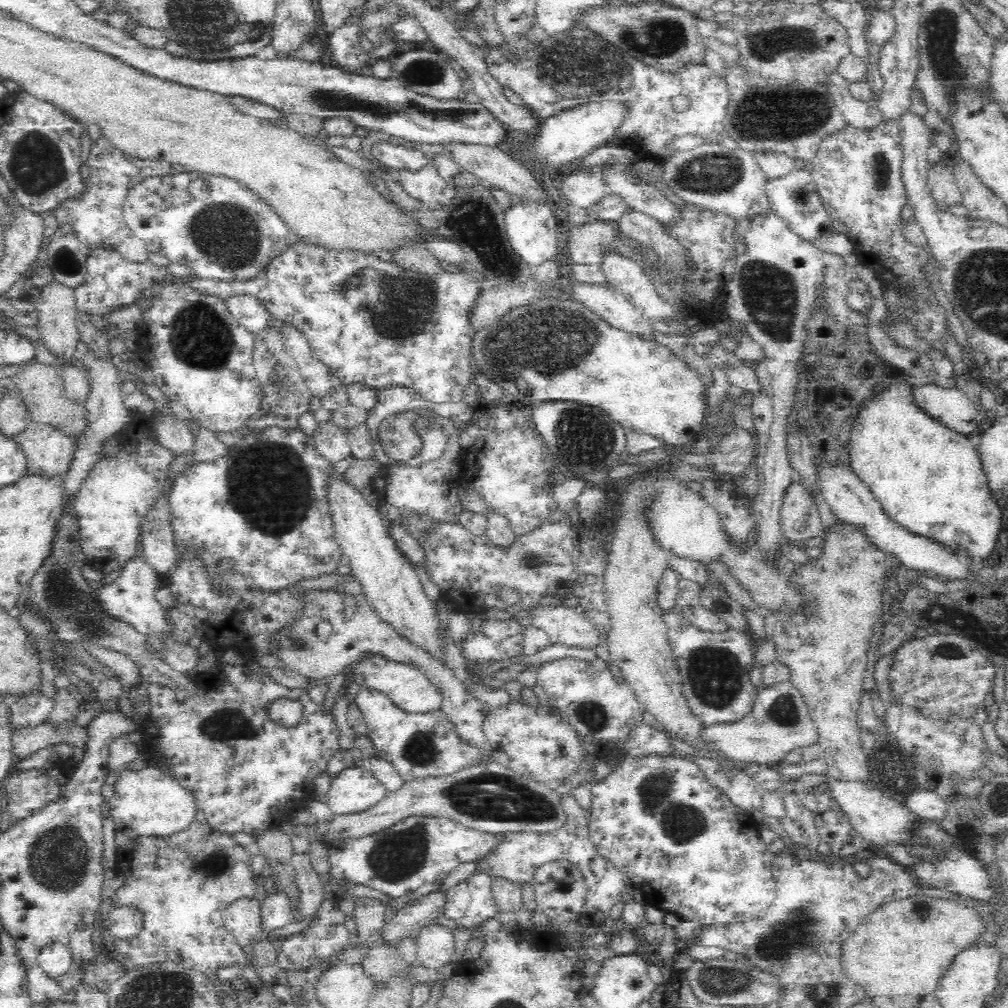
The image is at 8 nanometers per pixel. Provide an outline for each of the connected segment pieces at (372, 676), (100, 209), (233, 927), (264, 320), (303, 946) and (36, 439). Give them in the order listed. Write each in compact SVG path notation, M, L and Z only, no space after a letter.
M383 656L362 658L348 672L349 677L360 684L383 692L400 710L406 713L424 714L441 708L441 694L435 685L414 665L388 660Z
M104 136L92 142L87 164L90 174L86 194L82 198L67 199L53 209L57 222L70 227L70 231L80 243L80 249L87 254L99 249L108 249L120 254L129 263L145 262L150 253L144 242L127 227L123 217L123 204L127 192L141 180L154 175L168 175L168 172L172 172L170 170L172 166L168 162L142 160L124 154L114 144L110 144Z
M242 898L235 900L223 910L223 925L240 946L254 946L266 934L261 934L261 900Z
M234 296L226 300L226 304L231 316L254 335L271 326L266 308L258 302L256 297Z
M340 898L338 900L323 899L318 912L304 928L278 941L279 949L286 954L290 962L309 970L311 965L326 963L328 957L334 957L336 953L339 953L349 942L354 940L354 937L348 933L344 926L346 917L339 909L340 900Z
M32 421L12 439L20 445L30 475L54 478L68 470L75 441L52 425Z

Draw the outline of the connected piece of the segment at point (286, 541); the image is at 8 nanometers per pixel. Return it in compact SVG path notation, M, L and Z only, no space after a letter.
M270 427L262 430L243 431L236 434L229 440L226 452L218 458L193 461L186 466L170 483L170 490L168 492L168 506L170 506L170 524L173 530L173 546L175 546L175 559L173 566L168 573L158 575L158 588L170 589L172 581L172 574L178 568L178 564L182 562L184 554L196 555L201 560L204 566L203 571L209 576L212 585L217 583L216 563L220 558L230 558L234 561L236 569L243 574L245 580L248 582L250 589L258 589L264 592L276 592L283 588L294 586L296 584L304 584L309 578L317 578L321 574L331 574L336 572L336 568L343 561L341 550L338 541L335 537L334 527L331 520L330 507L328 504L328 495L326 495L326 486L329 486L328 480L336 476L334 470L334 463L328 462L322 458L315 449L312 437L307 436L301 429L288 429Z

